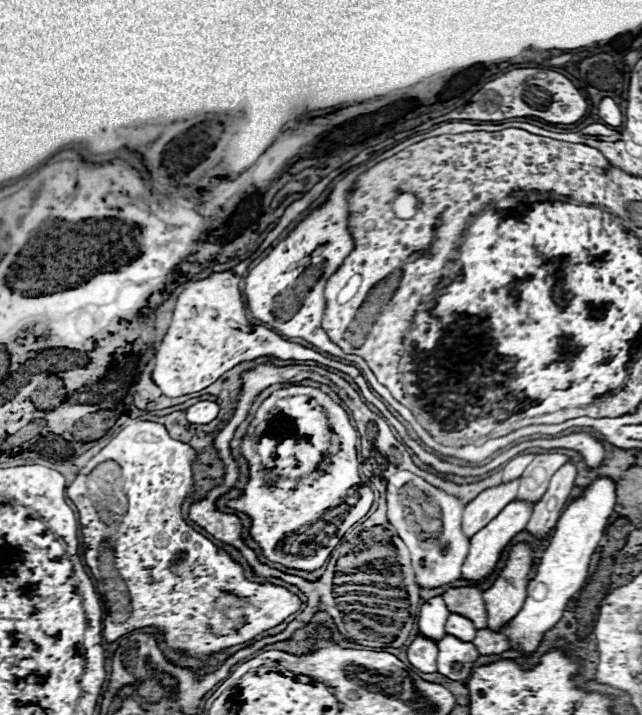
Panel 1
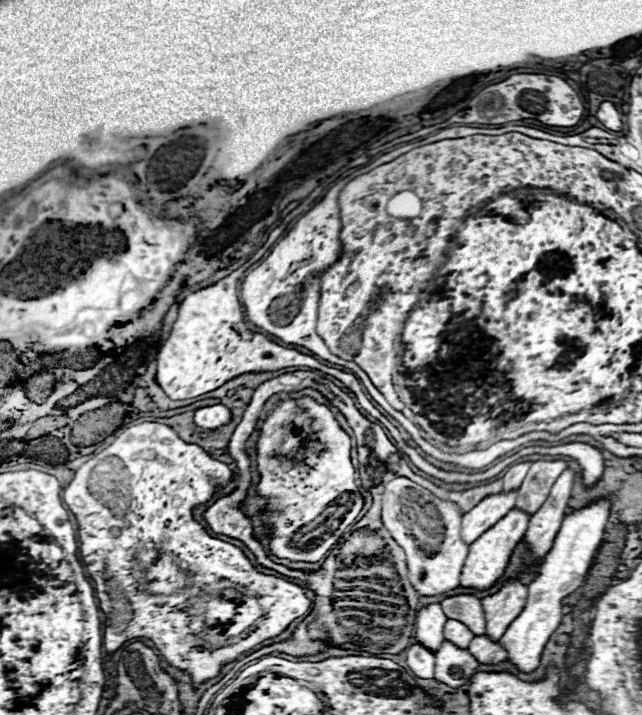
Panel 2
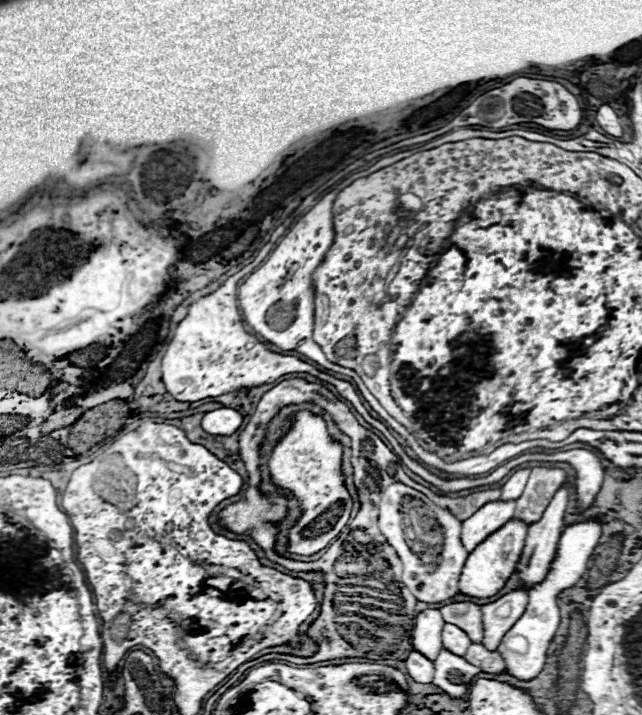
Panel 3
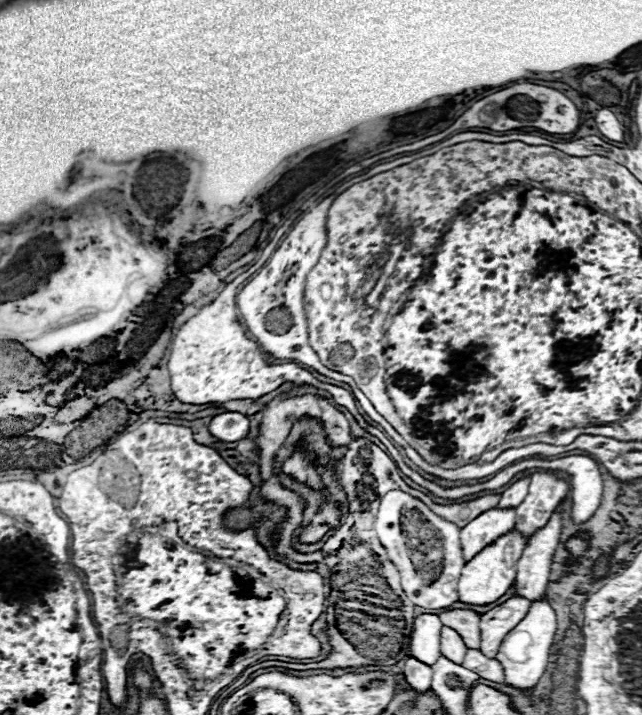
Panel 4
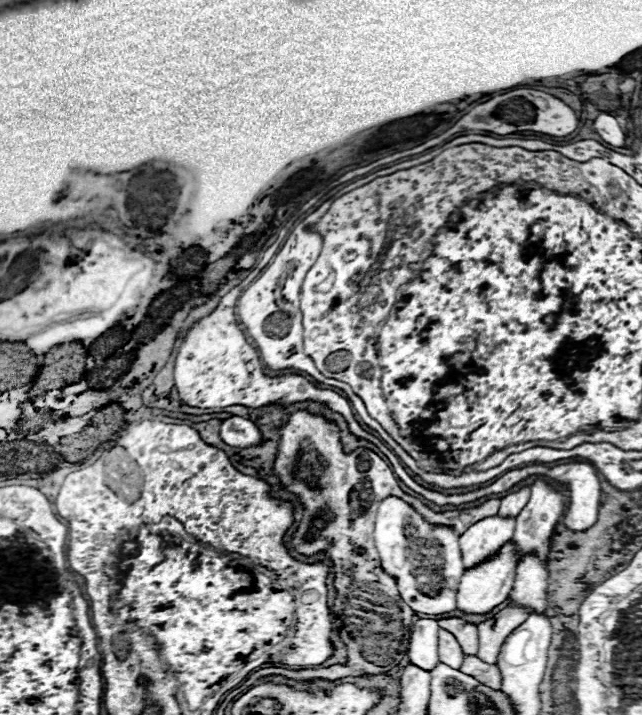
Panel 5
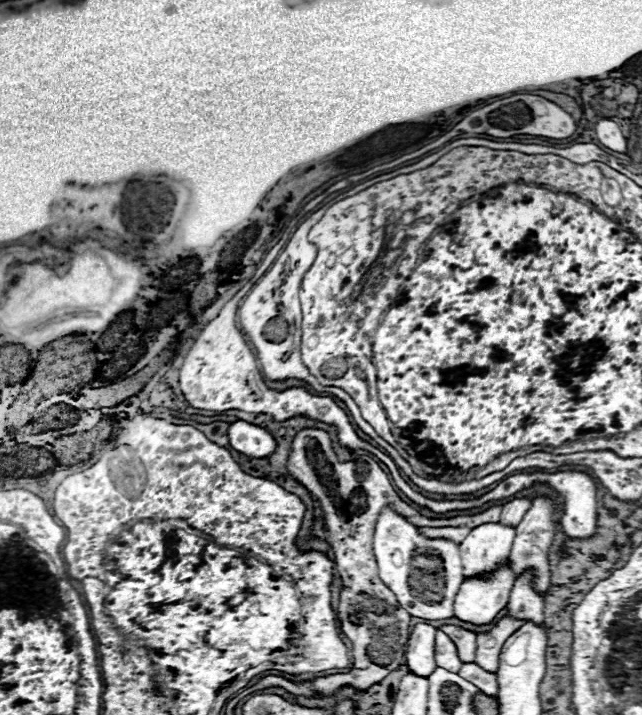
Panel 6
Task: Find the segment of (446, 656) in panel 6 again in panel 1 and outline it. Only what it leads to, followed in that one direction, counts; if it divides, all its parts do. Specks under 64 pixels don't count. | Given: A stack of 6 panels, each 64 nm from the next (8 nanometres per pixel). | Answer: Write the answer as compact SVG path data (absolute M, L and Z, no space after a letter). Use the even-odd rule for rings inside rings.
M450 612L448 622L446 622L446 634L454 634L456 638L460 638L464 642L470 642L470 640L474 640L476 628L474 628L474 624L468 622L468 618L462 618L460 614Z

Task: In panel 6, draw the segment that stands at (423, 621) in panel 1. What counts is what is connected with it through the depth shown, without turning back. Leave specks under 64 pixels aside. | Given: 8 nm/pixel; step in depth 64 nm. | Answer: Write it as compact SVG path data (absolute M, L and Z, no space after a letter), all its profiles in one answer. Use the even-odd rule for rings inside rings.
M420 622L414 626L408 646L406 646L406 662L408 668L420 676L430 676L436 668L434 662L434 642L436 642L436 628Z

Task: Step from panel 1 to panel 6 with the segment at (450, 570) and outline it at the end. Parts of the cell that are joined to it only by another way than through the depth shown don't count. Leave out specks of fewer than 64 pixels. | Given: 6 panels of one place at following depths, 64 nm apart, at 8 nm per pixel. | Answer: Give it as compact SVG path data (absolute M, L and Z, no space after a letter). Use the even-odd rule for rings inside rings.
M390 506L382 510L376 522L376 532L374 532L374 554L378 562L378 572L380 578L394 590L398 602L416 618L424 620L444 620L450 618L454 612L454 598L458 594L458 588L462 584L462 562L460 562L460 552L458 544L448 540L448 538L426 538L420 534L420 528L410 524L406 516L394 512Z

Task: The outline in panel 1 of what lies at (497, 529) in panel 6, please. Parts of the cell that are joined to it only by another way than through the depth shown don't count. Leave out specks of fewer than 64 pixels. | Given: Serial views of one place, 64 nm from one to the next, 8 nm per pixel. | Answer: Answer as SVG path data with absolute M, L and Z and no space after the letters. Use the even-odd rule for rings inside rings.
M518 478L514 482L502 482L498 486L482 490L472 502L464 506L462 530L468 538L472 538L480 528L484 528L508 502L516 498Z

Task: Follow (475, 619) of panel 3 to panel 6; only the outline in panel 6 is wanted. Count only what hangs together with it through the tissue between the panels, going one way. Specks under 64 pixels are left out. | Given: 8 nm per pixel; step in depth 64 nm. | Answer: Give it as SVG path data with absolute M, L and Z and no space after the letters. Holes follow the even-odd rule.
M442 624L440 630L444 630L456 644L458 648L458 656L462 658L462 662L472 662L474 656L476 656L476 634L466 630L466 628L460 628L460 626L454 626L454 624Z

